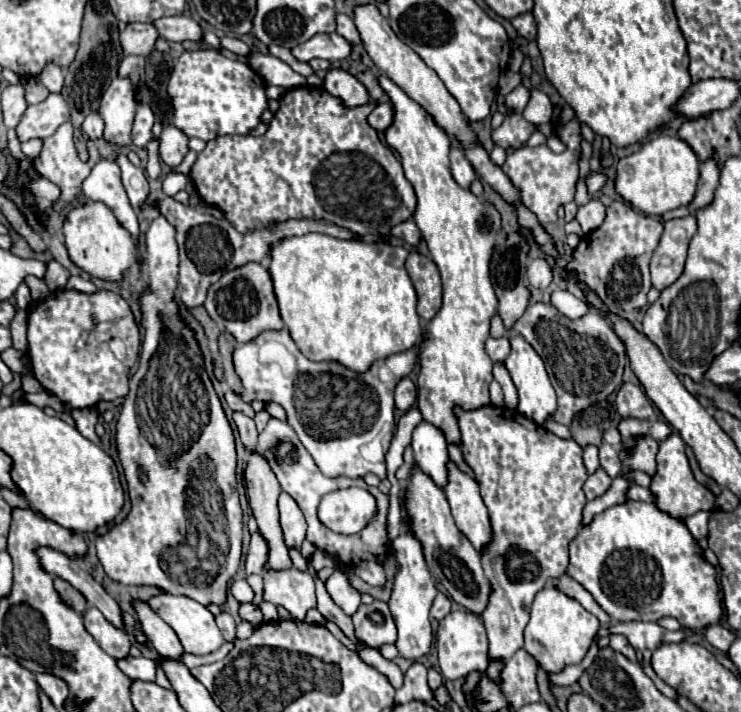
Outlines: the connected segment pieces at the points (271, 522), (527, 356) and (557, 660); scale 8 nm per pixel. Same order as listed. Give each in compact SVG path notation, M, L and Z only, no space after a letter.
M252 454L250 456L250 462L248 462L248 468L244 472L246 476L246 494L248 494L248 504L252 508L252 514L256 518L256 524L258 524L258 530L262 534L262 538L266 540L266 544L270 544L270 552L268 552L268 560L266 560L266 572L268 570L286 570L286 568L292 568L292 560L288 556L288 548L284 544L284 538L282 538L282 528L280 528L280 522L278 522L278 508L276 508L276 500L280 496L280 484L274 476L274 472L270 470L268 462L260 456L260 454Z
M512 336L510 342L512 342L512 352L510 352L510 356L506 358L504 364L506 364L506 368L508 368L508 372L510 372L512 380L514 380L514 386L518 388L518 400L520 402L518 402L516 410L526 420L542 426L548 418L552 418L552 414L558 408L556 406L556 392L554 392L554 388L550 384L550 378L548 378L548 372L544 368L544 362L534 352L534 348L522 336Z
M546 586L534 598L530 622L524 630L524 648L546 672L560 672L568 664L582 662L598 628L598 618L586 612L578 600L566 596L558 586Z

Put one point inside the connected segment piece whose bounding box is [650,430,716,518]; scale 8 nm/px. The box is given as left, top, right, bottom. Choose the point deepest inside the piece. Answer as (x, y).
(677, 493)

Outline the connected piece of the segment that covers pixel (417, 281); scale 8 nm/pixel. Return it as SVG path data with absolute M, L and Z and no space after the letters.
M412 250L406 260L406 270L418 294L418 316L424 320L432 320L432 316L442 306L442 288L436 264L428 256Z

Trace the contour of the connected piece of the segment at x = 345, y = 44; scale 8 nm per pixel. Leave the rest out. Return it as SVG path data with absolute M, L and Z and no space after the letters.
M332 32L332 34L318 34L312 36L308 42L298 44L292 54L302 60L302 62L310 62L312 58L322 58L322 60L344 60L346 56L352 54L354 44L350 44L344 36Z

